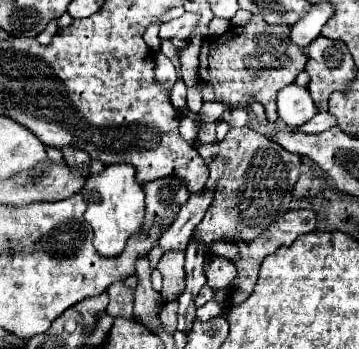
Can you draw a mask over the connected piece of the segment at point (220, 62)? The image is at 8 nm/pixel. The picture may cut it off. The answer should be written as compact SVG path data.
M254 17L246 27L236 27L220 37L220 43L210 41L208 65L200 65L198 79L202 85L214 89L216 101L228 107L248 107L250 99L256 99L264 105L268 121L276 121L276 93L294 83L296 75L306 65L306 53L302 49L290 47L288 41L290 27L268 25Z

